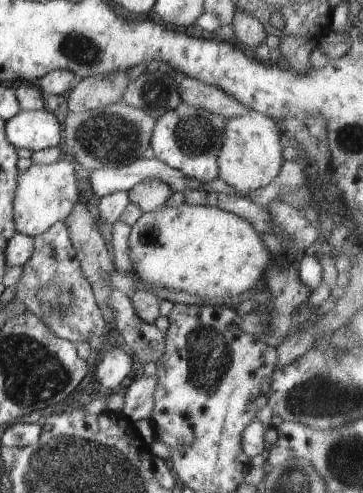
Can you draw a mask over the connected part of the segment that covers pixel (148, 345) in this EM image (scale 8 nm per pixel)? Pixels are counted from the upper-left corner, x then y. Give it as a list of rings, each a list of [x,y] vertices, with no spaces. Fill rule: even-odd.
[[[116,288],[110,296],[110,307],[114,312],[117,334],[133,351],[141,364],[157,362],[164,353],[166,333],[153,324],[142,321],[134,311],[129,295]]]

